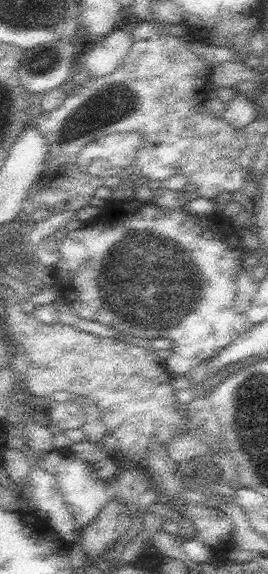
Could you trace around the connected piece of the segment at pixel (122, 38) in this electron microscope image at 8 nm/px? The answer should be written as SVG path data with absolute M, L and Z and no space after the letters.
M122 24L97 41L95 48L81 54L80 62L87 71L88 79L107 77L121 65L133 43L130 27L131 25Z

